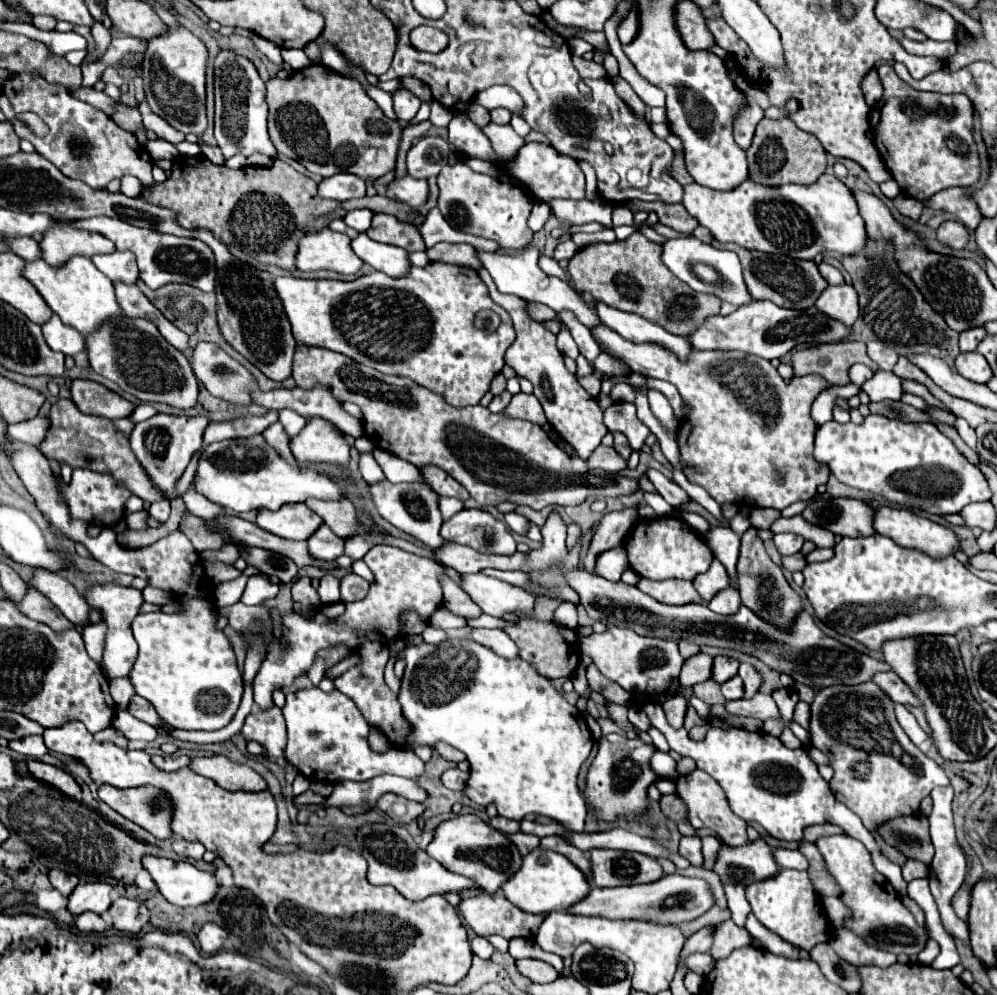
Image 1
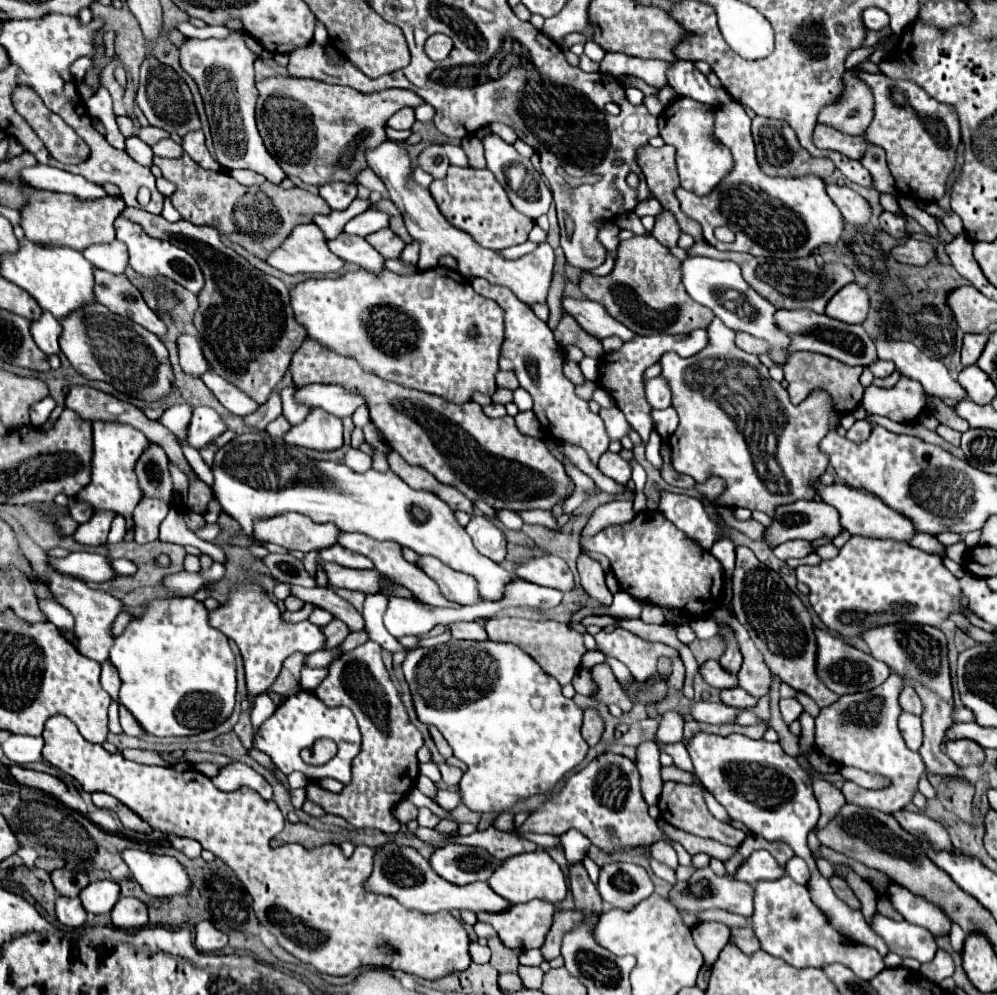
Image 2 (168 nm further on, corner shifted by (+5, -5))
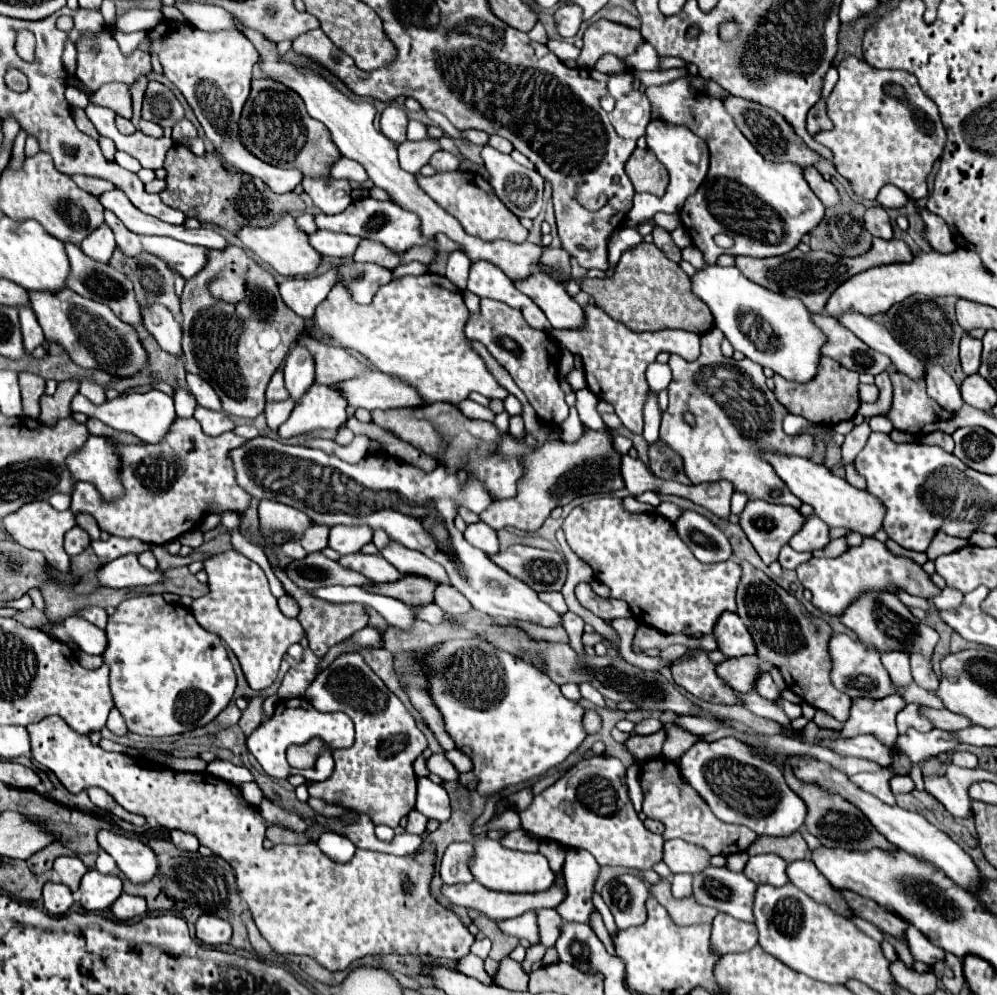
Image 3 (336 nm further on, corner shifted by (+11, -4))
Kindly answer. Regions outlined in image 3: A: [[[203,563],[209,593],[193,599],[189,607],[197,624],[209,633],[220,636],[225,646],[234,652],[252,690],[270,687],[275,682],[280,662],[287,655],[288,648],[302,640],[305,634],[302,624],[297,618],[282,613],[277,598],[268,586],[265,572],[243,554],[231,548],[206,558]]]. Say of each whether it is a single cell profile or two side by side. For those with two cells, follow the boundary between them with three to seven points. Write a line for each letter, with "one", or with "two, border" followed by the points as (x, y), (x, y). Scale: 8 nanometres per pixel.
A: one

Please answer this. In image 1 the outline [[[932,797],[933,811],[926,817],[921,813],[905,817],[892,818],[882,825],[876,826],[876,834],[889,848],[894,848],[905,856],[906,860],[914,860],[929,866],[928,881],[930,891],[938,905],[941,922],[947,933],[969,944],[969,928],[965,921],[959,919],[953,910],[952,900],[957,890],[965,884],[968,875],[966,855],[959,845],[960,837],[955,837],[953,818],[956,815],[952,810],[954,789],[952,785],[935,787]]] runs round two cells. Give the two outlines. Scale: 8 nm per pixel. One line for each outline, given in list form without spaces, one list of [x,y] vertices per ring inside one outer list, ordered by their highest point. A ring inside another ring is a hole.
[[[952,785],[935,787],[930,796],[932,797],[933,811],[928,816],[928,824],[930,827],[931,842],[934,845],[934,856],[929,866],[928,881],[930,891],[938,905],[941,922],[947,933],[952,937],[960,939],[969,944],[969,928],[965,921],[959,919],[953,910],[952,900],[957,890],[965,884],[968,875],[968,864],[966,855],[962,847],[959,845],[960,837],[955,837],[955,827],[953,827],[953,818],[956,815],[952,810],[952,802],[954,799],[954,789]]]
[[[918,813],[892,818],[876,826],[876,834],[889,848],[905,856],[906,860],[931,866],[934,845],[931,842],[928,817],[925,815]]]

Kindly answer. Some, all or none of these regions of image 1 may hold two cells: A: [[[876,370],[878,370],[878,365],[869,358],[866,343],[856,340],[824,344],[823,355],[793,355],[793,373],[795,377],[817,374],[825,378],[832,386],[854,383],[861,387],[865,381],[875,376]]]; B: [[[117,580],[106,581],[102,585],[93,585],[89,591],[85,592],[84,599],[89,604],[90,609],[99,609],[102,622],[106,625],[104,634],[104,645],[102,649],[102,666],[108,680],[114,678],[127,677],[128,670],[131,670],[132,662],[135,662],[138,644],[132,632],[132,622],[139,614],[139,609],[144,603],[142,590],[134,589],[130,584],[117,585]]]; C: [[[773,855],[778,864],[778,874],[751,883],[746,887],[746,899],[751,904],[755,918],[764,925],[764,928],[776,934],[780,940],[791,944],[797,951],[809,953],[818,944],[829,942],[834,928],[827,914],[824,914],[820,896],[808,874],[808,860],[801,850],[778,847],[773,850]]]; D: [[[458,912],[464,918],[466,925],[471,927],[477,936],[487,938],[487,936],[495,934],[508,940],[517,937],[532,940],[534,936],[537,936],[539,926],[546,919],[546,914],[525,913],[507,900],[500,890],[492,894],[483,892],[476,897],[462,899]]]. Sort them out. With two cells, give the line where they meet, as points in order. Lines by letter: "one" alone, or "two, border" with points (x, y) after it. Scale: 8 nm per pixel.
A: two, border (875, 370), (863, 363), (853, 364), (848, 370), (848, 376), (852, 382)
B: one
C: two, border (779, 869), (793, 869), (807, 870)
D: one

